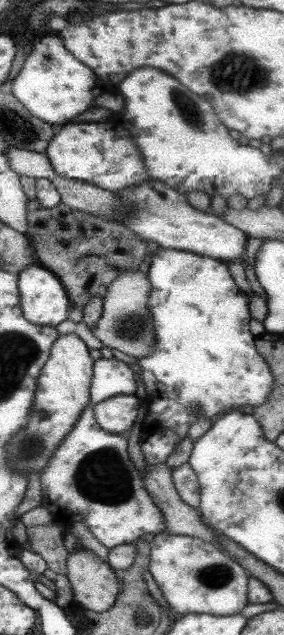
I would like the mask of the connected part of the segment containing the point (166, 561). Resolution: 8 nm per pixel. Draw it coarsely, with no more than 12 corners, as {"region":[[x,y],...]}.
{"region":[[157,534],[149,571],[180,615],[239,614],[250,575],[202,539]]}

